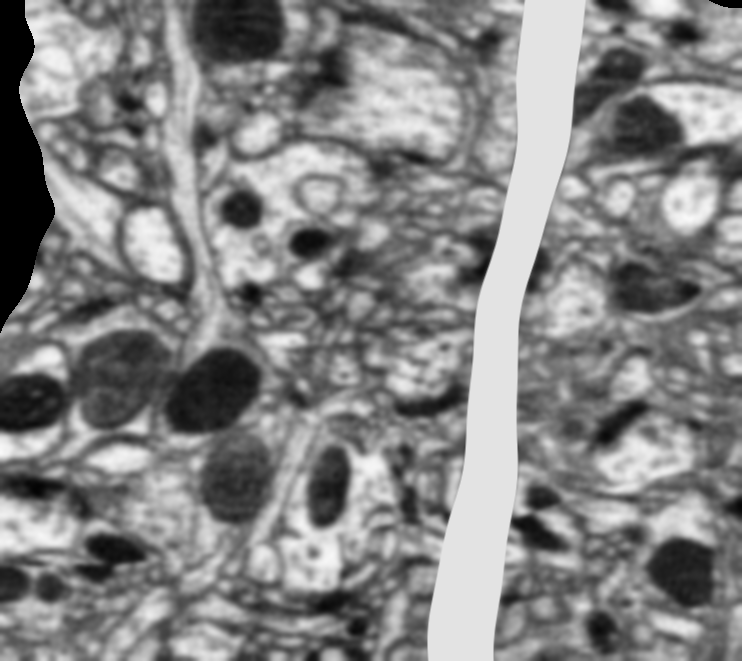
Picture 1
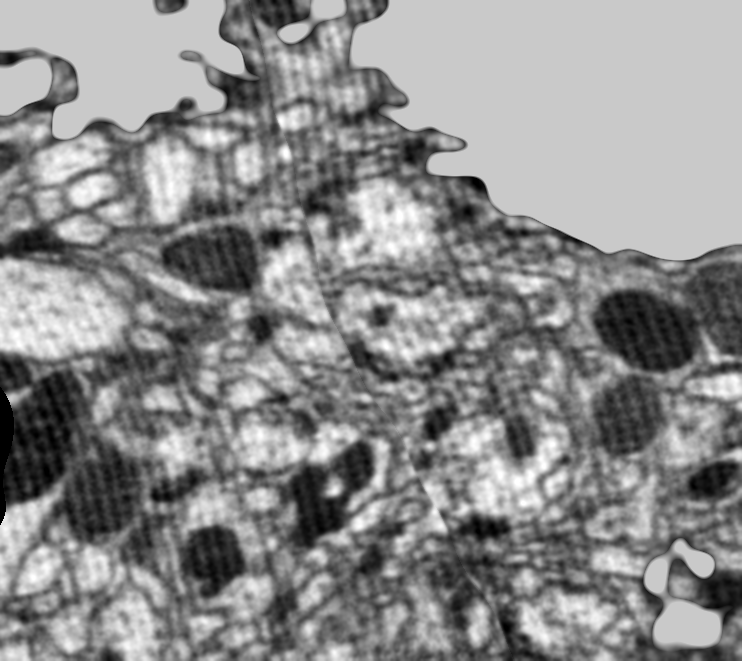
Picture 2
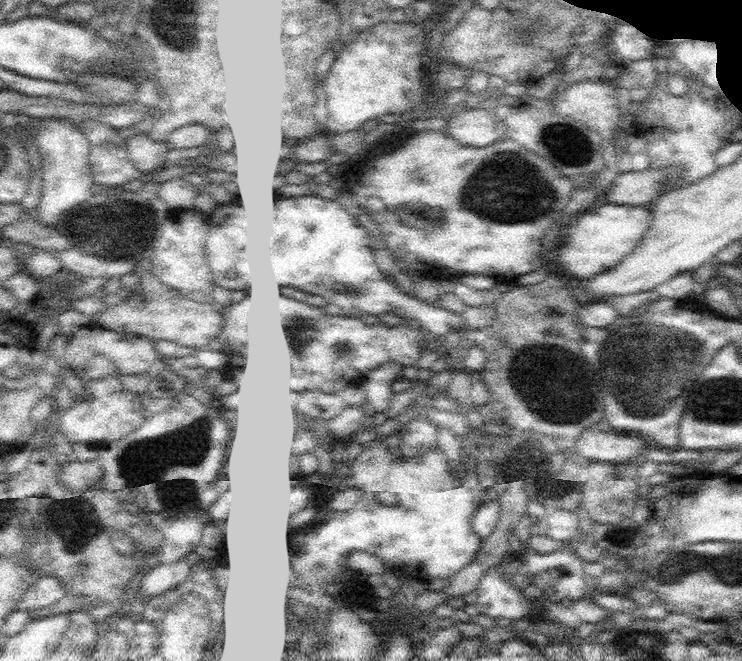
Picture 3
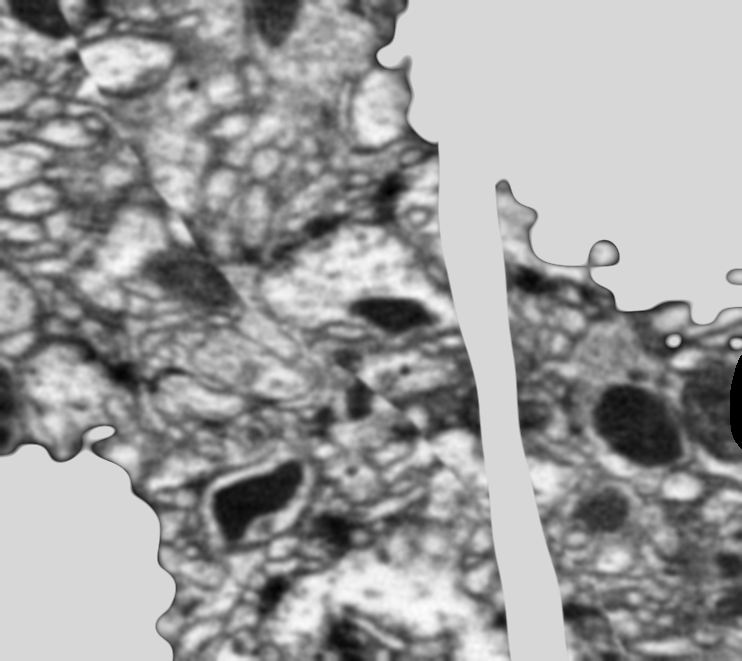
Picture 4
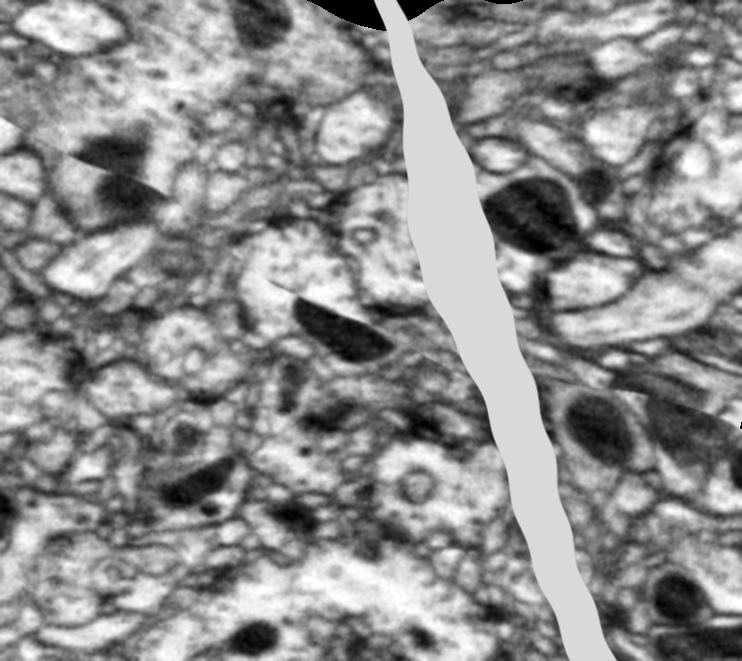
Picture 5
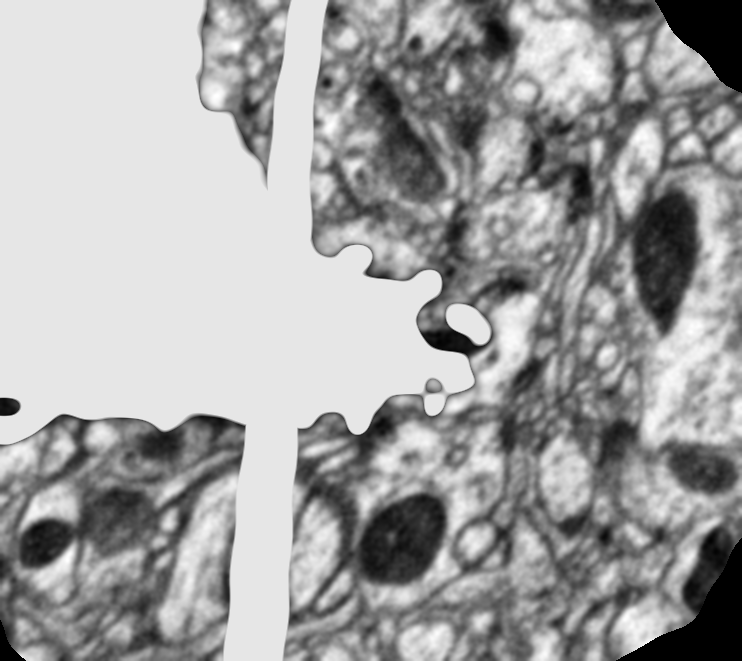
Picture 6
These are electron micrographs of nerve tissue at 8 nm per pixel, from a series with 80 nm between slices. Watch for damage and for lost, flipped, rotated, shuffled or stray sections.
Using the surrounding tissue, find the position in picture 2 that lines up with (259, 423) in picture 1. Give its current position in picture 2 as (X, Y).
(607, 370)

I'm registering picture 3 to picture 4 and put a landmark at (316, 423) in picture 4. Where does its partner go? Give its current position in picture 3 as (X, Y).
(222, 371)

